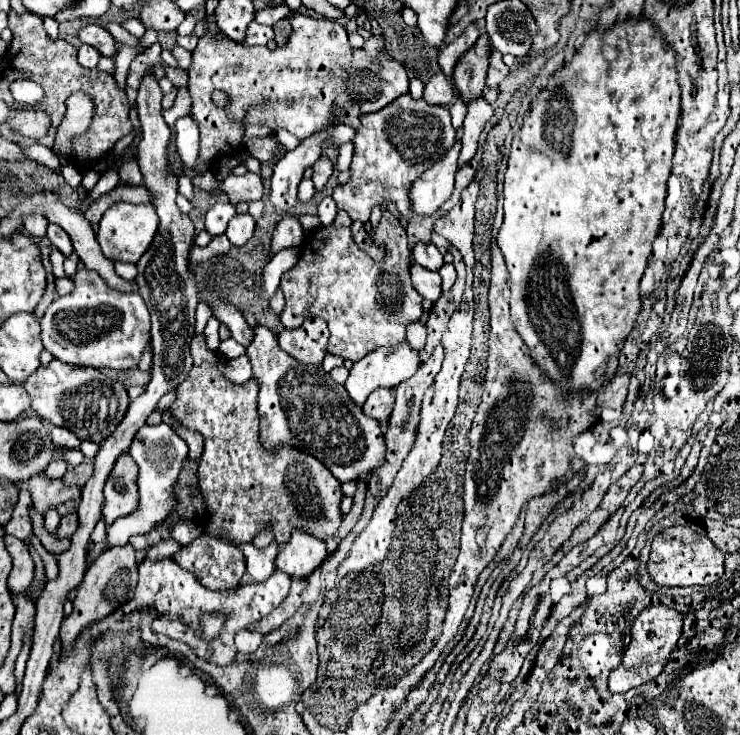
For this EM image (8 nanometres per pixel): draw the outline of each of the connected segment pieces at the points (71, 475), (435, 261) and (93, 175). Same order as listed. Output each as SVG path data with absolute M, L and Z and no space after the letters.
M86 460L86 462L82 462L78 468L72 468L72 470L68 470L68 474L64 476L64 482L68 484L78 484L80 488L86 484L86 480L92 476L92 472L94 472L94 460Z
M416 244L412 250L412 256L414 256L416 264L420 264L422 268L432 270L432 272L438 272L444 266L442 254L434 244Z
M94 168L89 169L83 175L83 180L81 185L85 188L86 193L89 193L94 188L100 177L101 177L101 172L95 170Z

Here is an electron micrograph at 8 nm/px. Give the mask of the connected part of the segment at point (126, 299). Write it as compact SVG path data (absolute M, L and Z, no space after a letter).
M92 270L76 272L74 290L56 298L40 324L44 350L48 350L56 360L76 366L116 370L134 368L150 340L150 314L142 296L110 290Z

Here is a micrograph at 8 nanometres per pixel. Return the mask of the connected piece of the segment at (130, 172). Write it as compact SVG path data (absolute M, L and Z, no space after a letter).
M128 160L120 166L120 184L132 184L132 186L142 184L142 172L136 160Z

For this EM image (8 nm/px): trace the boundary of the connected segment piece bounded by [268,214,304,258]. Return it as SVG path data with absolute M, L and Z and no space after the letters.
M284 214L280 218L280 222L276 224L276 230L274 230L274 236L272 236L272 248L270 248L268 258L274 258L278 252L282 252L286 248L300 246L302 236L304 236L304 230L302 230L298 218L294 214Z

